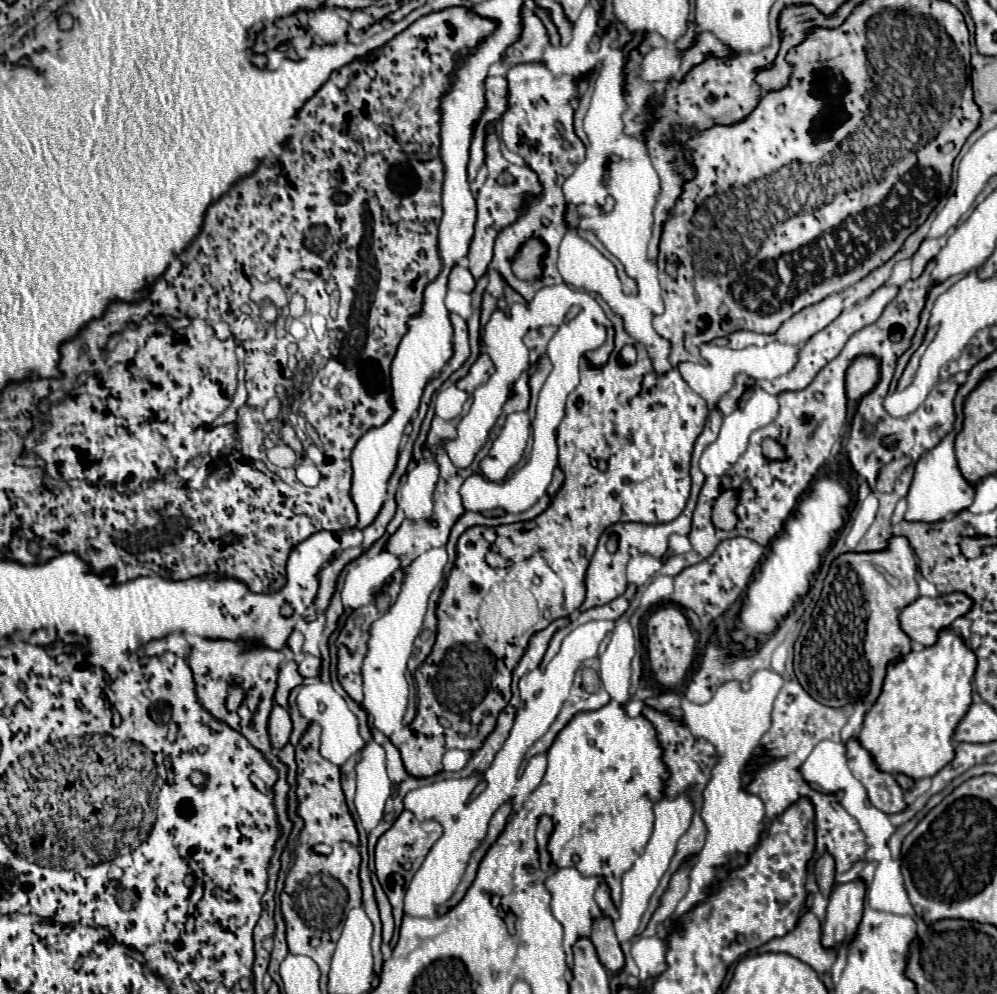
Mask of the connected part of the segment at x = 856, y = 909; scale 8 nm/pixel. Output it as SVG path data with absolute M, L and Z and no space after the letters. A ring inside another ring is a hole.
M862 879L834 885L828 899L826 919L822 923L824 947L838 947L854 937L864 909L864 893L866 885Z

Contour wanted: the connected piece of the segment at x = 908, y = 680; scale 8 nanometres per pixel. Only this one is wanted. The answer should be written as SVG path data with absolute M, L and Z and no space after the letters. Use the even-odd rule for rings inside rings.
M950 629L938 633L938 641L920 651L910 651L898 661L888 663L882 693L864 717L862 731L858 735L860 743L876 757L876 763L886 773L904 773L912 779L934 777L948 761L954 757L952 733L964 713L972 703L972 677L976 671L976 655L966 647L966 643Z

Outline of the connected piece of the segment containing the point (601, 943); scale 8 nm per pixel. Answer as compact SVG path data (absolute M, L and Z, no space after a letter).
M602 915L602 917L594 919L590 939L598 951L598 959L602 961L602 965L608 967L610 973L616 973L624 967L624 953L620 949L618 939L616 939L610 917Z

